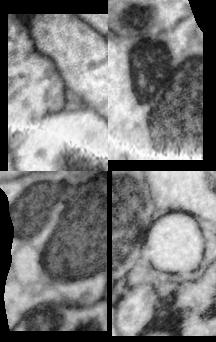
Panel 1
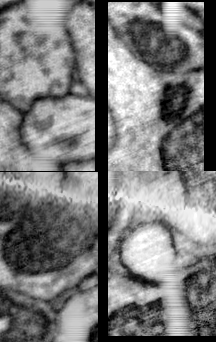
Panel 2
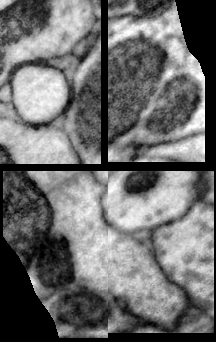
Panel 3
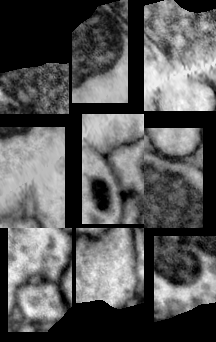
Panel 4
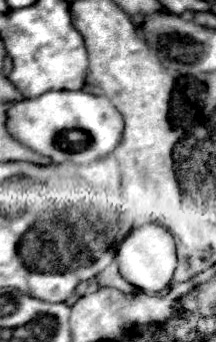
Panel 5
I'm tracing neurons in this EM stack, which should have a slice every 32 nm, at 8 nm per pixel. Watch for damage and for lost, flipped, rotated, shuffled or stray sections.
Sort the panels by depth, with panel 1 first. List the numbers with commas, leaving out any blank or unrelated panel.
1, 5, 3, 4, 2

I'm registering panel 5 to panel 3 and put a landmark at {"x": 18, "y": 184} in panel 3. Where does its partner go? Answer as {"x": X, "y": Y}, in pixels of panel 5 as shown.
{"x": 194, "y": 189}

